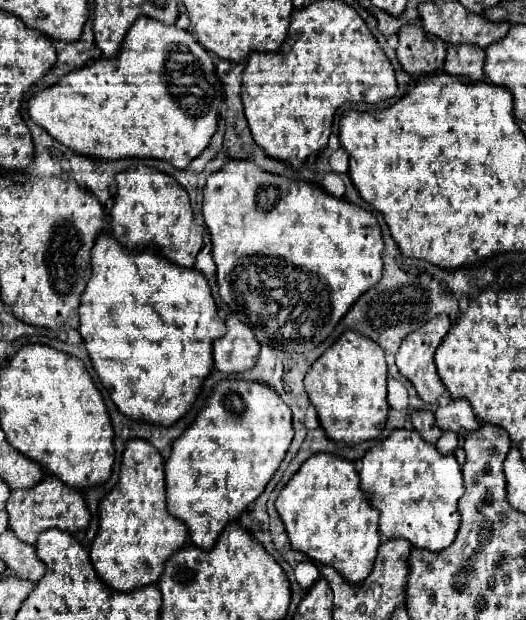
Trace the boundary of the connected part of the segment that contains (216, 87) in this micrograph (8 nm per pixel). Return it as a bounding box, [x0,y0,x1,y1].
[28,16,224,170]

